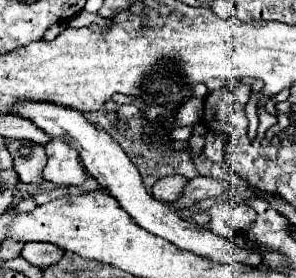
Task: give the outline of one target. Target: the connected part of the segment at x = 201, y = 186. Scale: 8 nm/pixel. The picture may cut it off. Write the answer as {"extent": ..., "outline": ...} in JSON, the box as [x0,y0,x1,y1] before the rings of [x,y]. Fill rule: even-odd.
{"extent":[173,176,229,210],"outline":[[[197,176],[193,180],[187,182],[181,198],[177,204],[173,204],[173,210],[187,210],[193,208],[197,202],[211,198],[211,196],[219,196],[229,188],[227,180],[213,180],[213,178],[203,178]]]}

